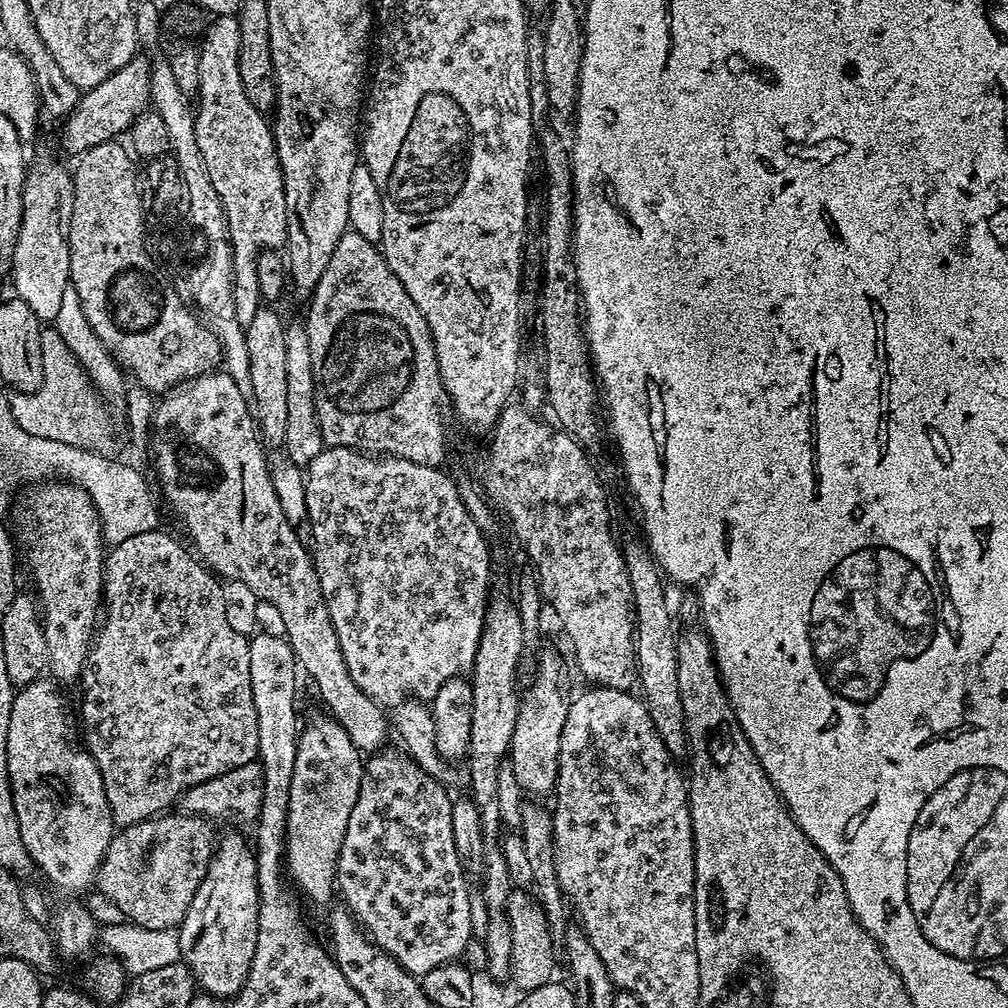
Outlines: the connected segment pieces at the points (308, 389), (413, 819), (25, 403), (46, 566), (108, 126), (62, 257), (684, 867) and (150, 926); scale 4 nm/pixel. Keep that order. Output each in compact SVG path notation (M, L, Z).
M289 323L285 327L286 338L286 385L287 385L287 417L283 451L299 466L307 466L318 458L326 445L316 417L316 387L314 386L314 361L310 359L310 342L308 329Z
M380 750L367 757L362 786L358 790L358 802L354 802L354 810L350 810L350 822L346 822L346 838L342 842L342 850L338 854L335 887L338 889L339 895L340 892L344 895L343 903L372 937L372 942L382 950L389 952L411 976L423 978L430 970L443 964L453 963L460 958L468 940L473 939L470 920L470 884L468 884L470 880L464 867L458 862L458 850L454 848L453 797L450 795L449 789L438 783L426 770L420 768L408 754L400 750L399 752L386 751Z
M54 328L41 334L43 380L35 392L11 391L8 394L11 412L22 430L32 436L64 442L85 449L100 450L112 434L112 420L102 407L102 398L80 360Z
M44 482L31 490L28 508L16 512L15 531L19 543L20 540L24 543L22 556L28 559L32 584L40 591L38 605L48 647L47 671L53 681L75 685L84 674L84 663L88 660L94 629L102 612L106 559L104 530L90 494L78 485Z
M133 58L126 66L119 68L106 82L98 82L98 86L87 89L81 95L76 108L63 121L60 128L60 144L72 155L79 157L80 153L90 150L99 144L127 133L138 117L146 111L150 104L148 95L149 61Z
M44 156L41 160L31 161L30 167L27 169L24 177L24 209L22 210L22 222L18 230L18 238L16 245L12 247L10 263L12 263L12 284L16 287L14 296L26 302L30 306L30 310L34 312L41 322L55 321L58 314L58 306L62 306L62 290L66 290L70 286L70 214L74 214L74 182L72 181L72 172L64 169L56 160Z
M592 686L589 689L589 692L582 693L577 700L575 697L569 703L568 713L566 714L566 726L562 726L562 750L560 751L560 765L558 766L558 778L556 779L556 791L554 793L556 810L554 809L551 813L553 820L554 866L557 868L558 882L560 883L563 895L569 901L572 899L572 904L576 907L577 914L580 915L580 921L578 921L579 927L590 944L594 946L594 950L598 950L598 958L602 958L602 962L610 974L613 985L617 989L629 992L631 988L636 988L636 968L652 968L652 972L656 972L656 968L696 968L698 965L698 954L696 953L696 855L694 854L692 819L690 818L690 810L688 809L688 786L685 773L683 771L680 773L680 768L676 765L679 763L666 750L666 746L662 742L662 738L650 718L648 706L639 695L631 696L633 693L623 688Z
M170 812L125 825L113 835L110 846L104 851L103 862L97 868L95 878L97 891L110 898L129 923L148 930L179 927L202 878L208 873L209 862L215 851L216 833L209 824L205 817L199 815Z

